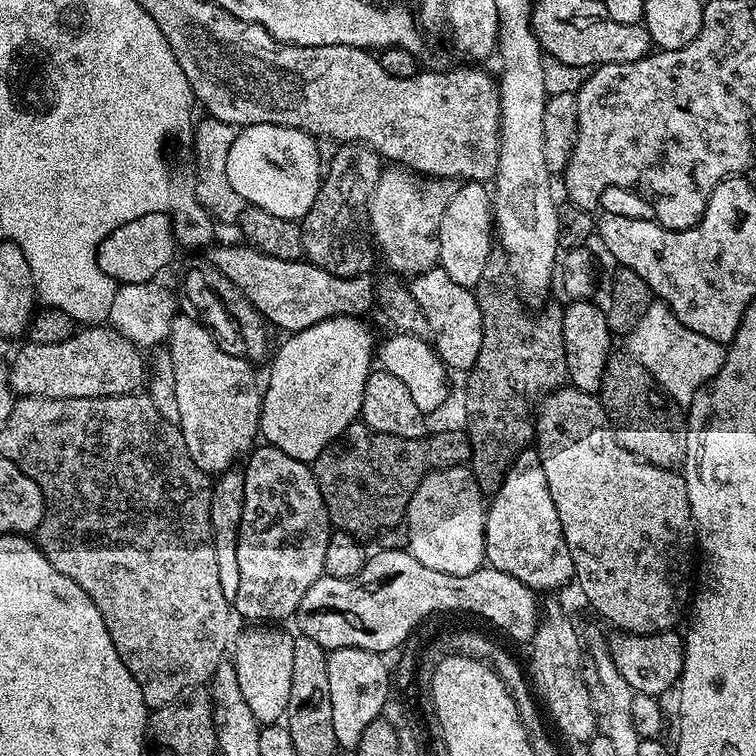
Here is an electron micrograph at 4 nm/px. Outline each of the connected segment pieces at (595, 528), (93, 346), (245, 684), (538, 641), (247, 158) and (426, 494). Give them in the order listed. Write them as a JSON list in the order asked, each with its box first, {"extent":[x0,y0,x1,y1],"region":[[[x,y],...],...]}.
[{"extent":[534,386,698,634],"region":[[[561,386],[554,392],[547,393],[539,401],[538,407],[534,412],[534,447],[538,458],[542,462],[542,470],[546,474],[546,486],[550,486],[550,498],[554,498],[554,510],[558,510],[558,518],[562,522],[562,534],[566,538],[566,546],[570,550],[570,558],[574,562],[574,570],[576,571],[574,580],[575,583],[580,583],[580,592],[588,599],[588,604],[605,620],[608,624],[613,624],[613,629],[622,632],[633,632],[634,634],[650,634],[651,632],[667,632],[677,627],[676,623],[680,620],[680,615],[685,615],[686,609],[689,607],[690,601],[694,596],[694,572],[692,576],[692,551],[695,553],[698,548],[698,541],[696,539],[696,523],[692,521],[692,507],[690,506],[690,494],[686,490],[686,482],[683,475],[679,471],[670,468],[659,468],[653,464],[648,464],[644,460],[638,459],[630,450],[626,450],[616,437],[616,431],[613,430],[612,425],[608,422],[608,415],[606,410],[600,405],[599,395],[591,392],[583,392],[571,386]]]},{"extent":[8,326,145,400],"region":[[[84,326],[66,342],[53,342],[51,346],[21,344],[8,369],[8,381],[17,397],[61,400],[130,396],[145,387],[145,353],[111,326]]]},{"extent":[232,624,295,725],"region":[[[252,624],[246,626],[232,642],[238,686],[242,698],[260,725],[281,721],[288,711],[290,700],[291,671],[294,667],[295,635],[276,624]]]},{"extent":[526,604,598,742],"region":[[[548,604],[545,608],[543,605],[542,615],[536,625],[536,633],[532,635],[530,647],[532,649],[528,652],[526,668],[530,673],[531,683],[546,712],[546,707],[548,707],[548,712],[552,715],[557,730],[572,740],[581,740],[581,742],[591,740],[598,732],[596,728],[597,705],[588,693],[588,687],[584,681],[586,652],[582,647],[582,636],[576,633],[571,618],[558,605]]]},{"extent":[226,124,314,214],"region":[[[249,124],[241,127],[238,138],[230,146],[226,157],[226,178],[248,206],[292,214],[296,204],[311,201],[314,195],[312,168],[304,164],[303,154],[295,148],[297,137],[289,132],[286,126],[277,124]]]},{"extent":[406,467,486,576],"region":[[[467,467],[438,469],[421,478],[420,485],[409,500],[406,515],[408,524],[407,551],[413,558],[430,566],[430,570],[442,570],[442,574],[469,576],[474,570],[485,567],[484,513],[486,496],[476,485]]]}]

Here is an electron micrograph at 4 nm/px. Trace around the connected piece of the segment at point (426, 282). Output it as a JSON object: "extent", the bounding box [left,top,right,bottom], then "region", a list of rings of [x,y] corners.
{"extent":[410,266,482,374],"region":[[[437,266],[411,277],[410,289],[428,323],[430,344],[436,349],[440,361],[449,369],[457,368],[460,374],[478,362],[478,350],[482,350],[482,310],[478,310],[475,291],[459,285],[443,268]]]}

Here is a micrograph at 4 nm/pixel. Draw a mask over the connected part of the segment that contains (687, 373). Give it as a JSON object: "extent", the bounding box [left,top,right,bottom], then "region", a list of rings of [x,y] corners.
{"extent":[626,302,725,404],"region":[[[653,302],[642,314],[642,318],[627,333],[626,351],[633,356],[659,382],[667,396],[671,396],[677,404],[691,404],[694,394],[703,384],[709,384],[722,370],[724,365],[725,345],[714,342],[714,338],[706,338],[706,334],[698,334],[698,330],[690,330],[690,326],[682,326],[678,318],[662,302]]]}

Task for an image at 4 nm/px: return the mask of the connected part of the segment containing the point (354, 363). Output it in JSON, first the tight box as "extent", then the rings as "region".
{"extent":[258,316,376,464],"region":[[[335,316],[284,338],[270,364],[268,380],[262,390],[258,430],[265,443],[310,464],[329,443],[357,421],[366,378],[373,369],[376,352],[376,341],[364,322],[359,317]]]}

